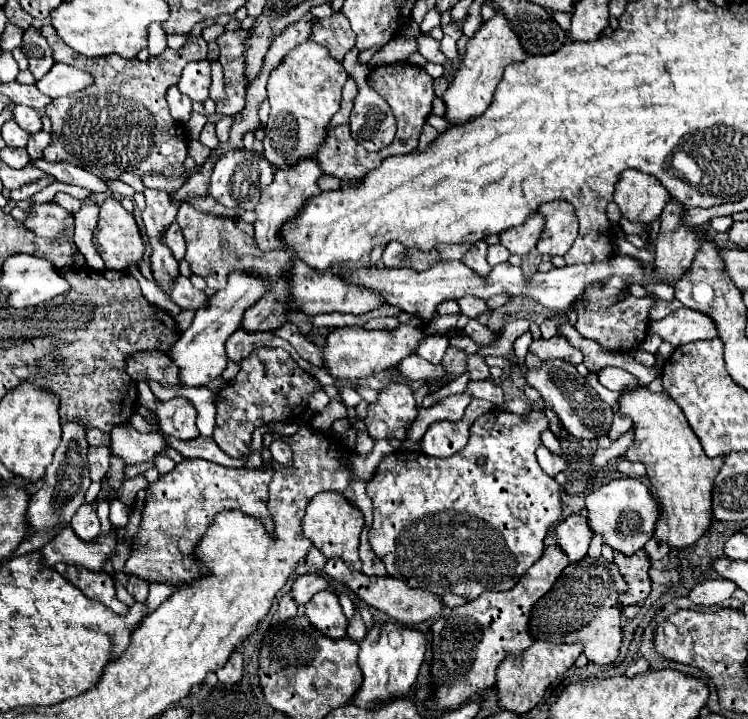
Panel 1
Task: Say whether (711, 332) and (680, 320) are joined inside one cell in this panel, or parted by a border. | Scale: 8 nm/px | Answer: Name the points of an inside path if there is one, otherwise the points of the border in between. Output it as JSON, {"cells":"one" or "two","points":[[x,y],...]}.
{"cells":"one","points":[[695,331]]}

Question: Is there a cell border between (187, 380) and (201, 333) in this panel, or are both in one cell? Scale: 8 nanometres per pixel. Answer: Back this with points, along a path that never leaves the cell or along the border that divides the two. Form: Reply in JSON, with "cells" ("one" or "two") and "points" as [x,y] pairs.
{"cells":"one","points":[[200,357]]}

